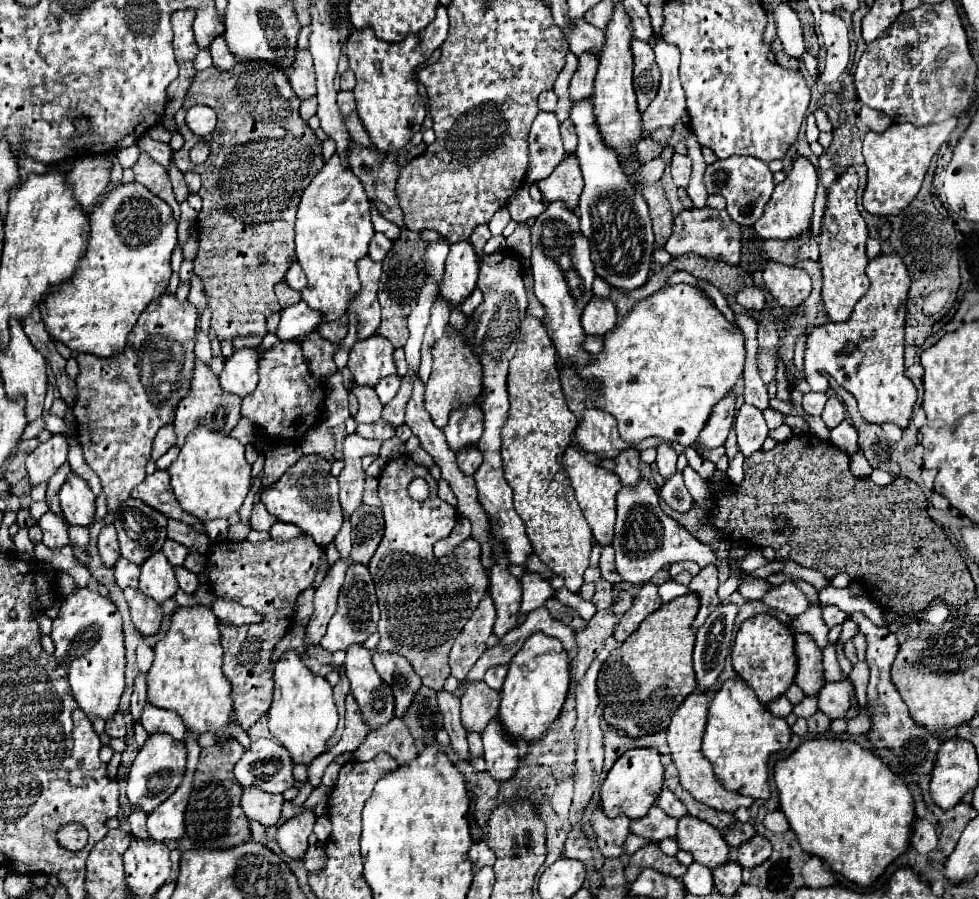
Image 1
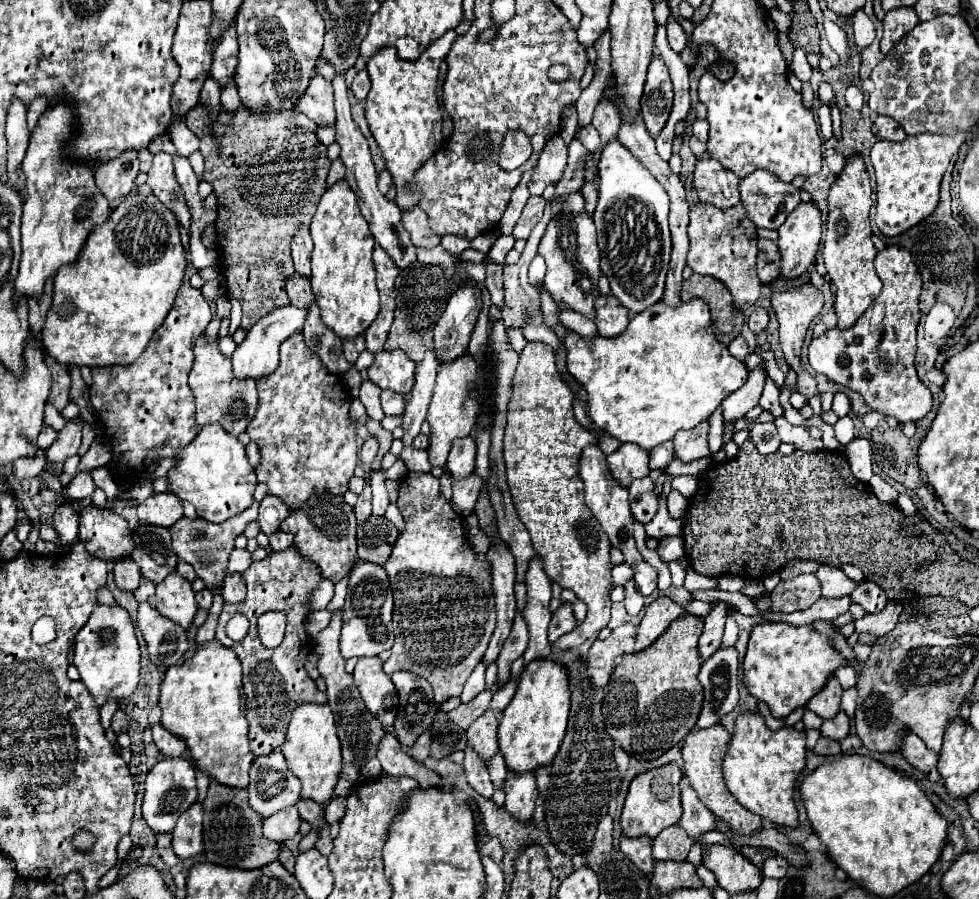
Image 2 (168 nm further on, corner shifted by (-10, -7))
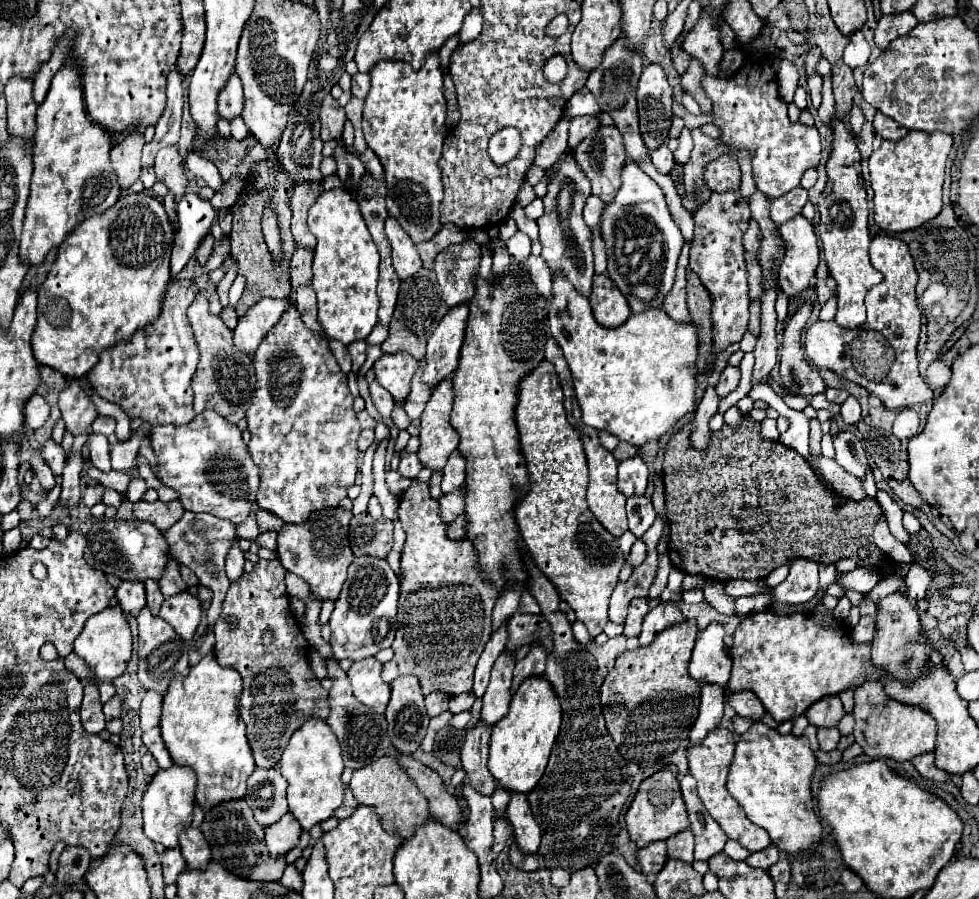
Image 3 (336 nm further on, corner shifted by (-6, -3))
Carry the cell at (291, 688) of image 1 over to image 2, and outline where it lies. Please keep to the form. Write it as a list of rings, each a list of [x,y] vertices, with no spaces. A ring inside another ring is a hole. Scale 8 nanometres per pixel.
[[[313,702],[297,704],[291,714],[291,722],[281,752],[285,754],[291,772],[303,784],[301,790],[303,798],[311,798],[317,804],[323,804],[333,798],[333,788],[337,784],[337,776],[341,770],[341,742],[337,738],[337,726],[329,704],[313,704]]]

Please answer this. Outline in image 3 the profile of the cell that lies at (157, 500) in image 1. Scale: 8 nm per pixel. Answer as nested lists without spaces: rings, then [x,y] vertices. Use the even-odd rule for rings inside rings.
[[[139,500],[133,504],[133,516],[137,520],[143,520],[143,522],[153,522],[161,532],[165,532],[167,528],[171,528],[181,516],[183,516],[185,508],[181,506],[179,500],[175,502],[145,502],[145,500]]]

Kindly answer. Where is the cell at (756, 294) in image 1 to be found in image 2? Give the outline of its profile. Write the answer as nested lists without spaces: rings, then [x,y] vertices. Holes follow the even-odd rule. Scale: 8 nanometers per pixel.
[[[755,308],[755,312],[749,316],[749,320],[747,320],[747,324],[749,324],[749,328],[755,332],[755,334],[759,334],[761,330],[765,330],[765,326],[767,326],[767,322],[769,322],[769,314],[767,314],[767,310],[765,308]]]

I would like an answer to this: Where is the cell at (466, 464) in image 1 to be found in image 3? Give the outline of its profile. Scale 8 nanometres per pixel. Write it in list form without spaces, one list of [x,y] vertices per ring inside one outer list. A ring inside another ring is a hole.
[[[463,488],[455,490],[455,492],[451,492],[439,500],[439,516],[445,524],[451,524],[459,514],[463,514],[463,510],[465,510]]]

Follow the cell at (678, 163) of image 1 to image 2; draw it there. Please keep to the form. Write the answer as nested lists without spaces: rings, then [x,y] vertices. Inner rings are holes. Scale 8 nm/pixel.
[[[713,158],[697,160],[693,170],[693,188],[697,190],[699,200],[703,204],[713,204],[721,210],[739,204],[737,180],[739,178],[731,170],[723,168]]]

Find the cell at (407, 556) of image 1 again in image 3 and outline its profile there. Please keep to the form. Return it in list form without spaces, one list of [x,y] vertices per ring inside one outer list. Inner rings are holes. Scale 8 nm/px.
[[[413,480],[411,488],[401,496],[399,520],[407,534],[401,554],[401,596],[397,614],[399,628],[391,646],[395,656],[383,664],[383,682],[391,684],[397,676],[413,674],[421,682],[423,696],[431,692],[443,692],[447,696],[471,692],[477,660],[491,638],[491,610],[499,594],[495,586],[483,582],[473,544],[469,540],[447,538],[447,526],[439,520],[439,504],[429,496],[427,484]]]

